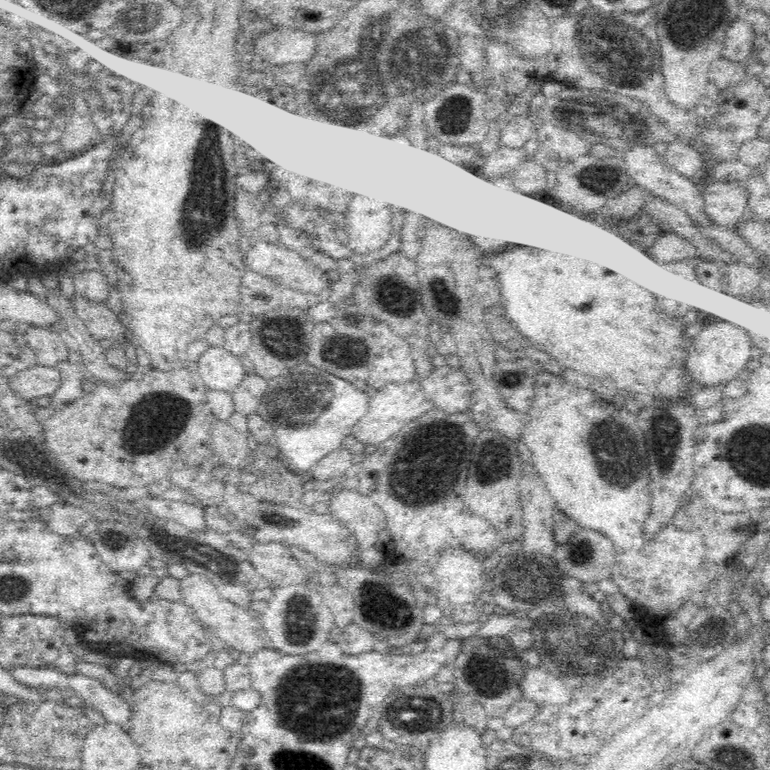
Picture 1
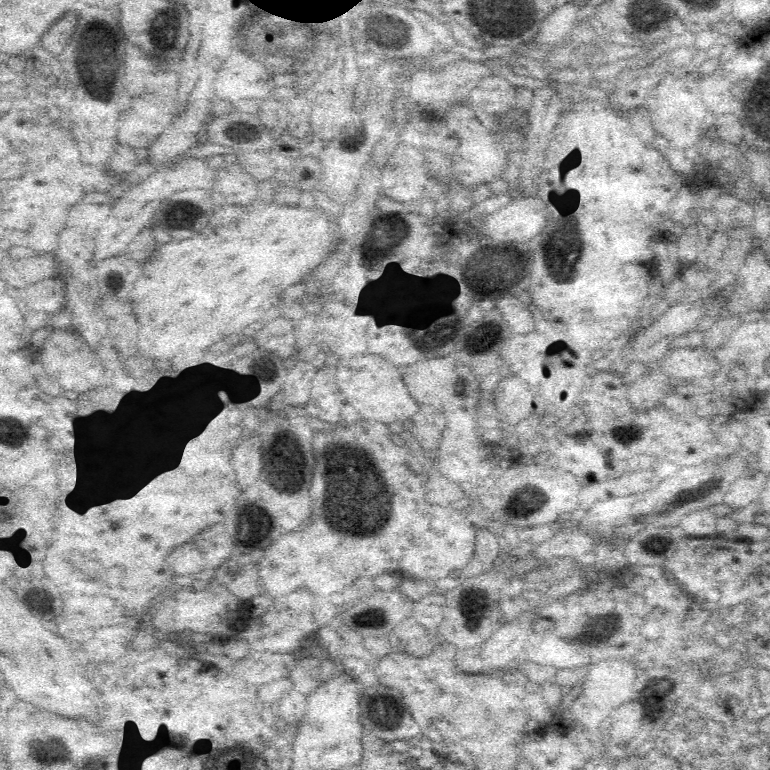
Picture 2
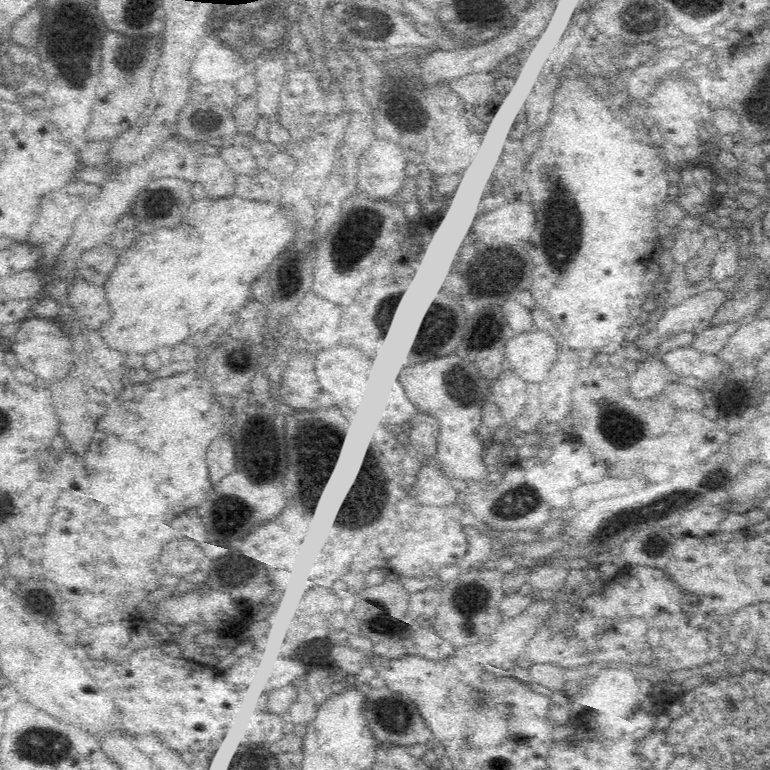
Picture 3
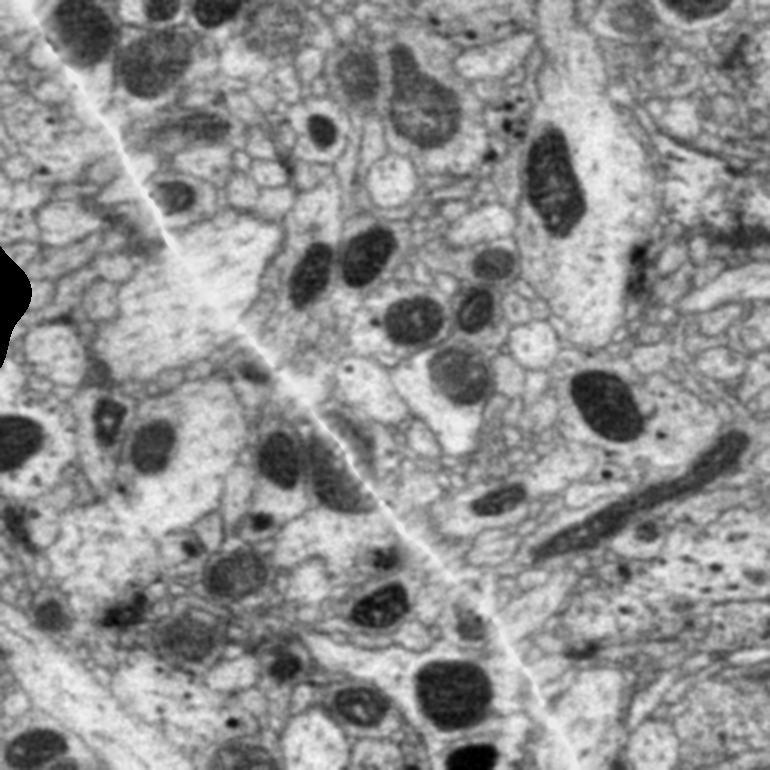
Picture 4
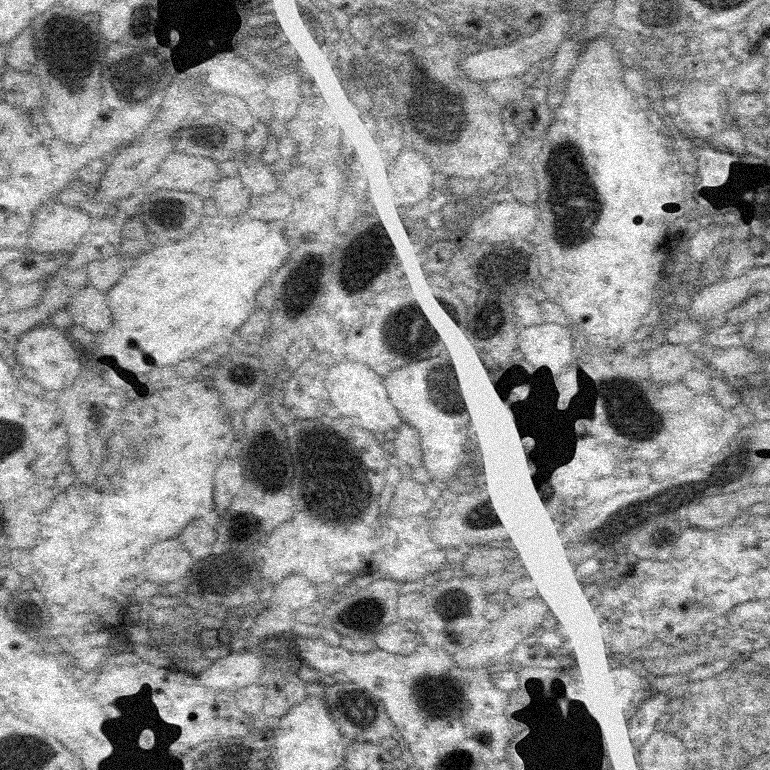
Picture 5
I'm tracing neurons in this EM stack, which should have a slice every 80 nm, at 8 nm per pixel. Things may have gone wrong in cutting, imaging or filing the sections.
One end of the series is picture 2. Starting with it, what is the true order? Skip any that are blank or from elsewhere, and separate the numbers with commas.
2, 3, 5, 4, 1

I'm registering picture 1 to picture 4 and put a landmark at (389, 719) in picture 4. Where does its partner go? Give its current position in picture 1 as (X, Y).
(378, 727)

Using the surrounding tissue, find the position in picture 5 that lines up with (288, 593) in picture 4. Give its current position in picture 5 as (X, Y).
(276, 593)

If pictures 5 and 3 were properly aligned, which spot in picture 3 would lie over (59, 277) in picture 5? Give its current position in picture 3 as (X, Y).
(51, 264)

